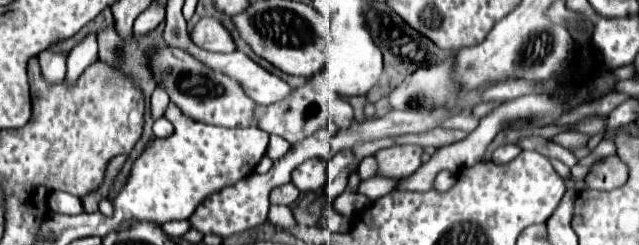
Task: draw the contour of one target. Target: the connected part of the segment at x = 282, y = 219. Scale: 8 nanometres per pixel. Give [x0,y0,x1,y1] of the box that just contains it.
[268,205,300,229]

